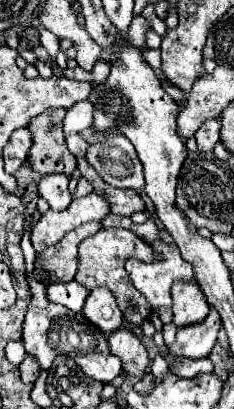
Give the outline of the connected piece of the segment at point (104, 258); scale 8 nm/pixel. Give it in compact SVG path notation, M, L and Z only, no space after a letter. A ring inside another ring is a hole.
M99 229L95 235L87 237L81 245L79 245L79 271L75 275L75 279L79 283L83 283L87 289L95 289L101 285L107 285L115 297L117 297L117 305L123 311L123 317L135 325L141 325L143 319L149 313L149 303L147 299L135 289L135 285L131 285L131 279L127 277L125 271L125 259L135 257L139 261L153 261L155 253L151 251L151 247L139 239L133 231L129 229Z

